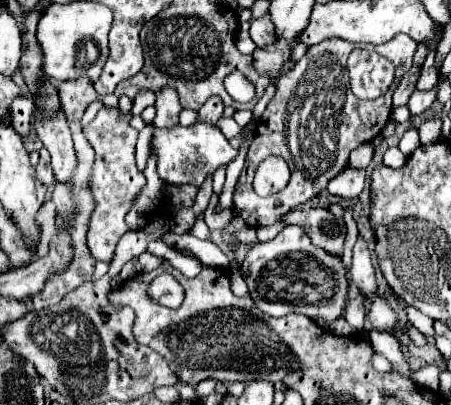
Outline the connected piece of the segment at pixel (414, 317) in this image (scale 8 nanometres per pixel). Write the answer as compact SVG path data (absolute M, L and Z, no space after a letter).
M402 302L402 306L404 306L404 310L406 310L406 316L408 316L408 320L422 332L422 334L426 334L426 336L434 336L434 328L432 328L432 318L428 318L426 314L422 314L420 310L416 310L416 308L412 308L412 306L408 306L408 304L404 304Z

